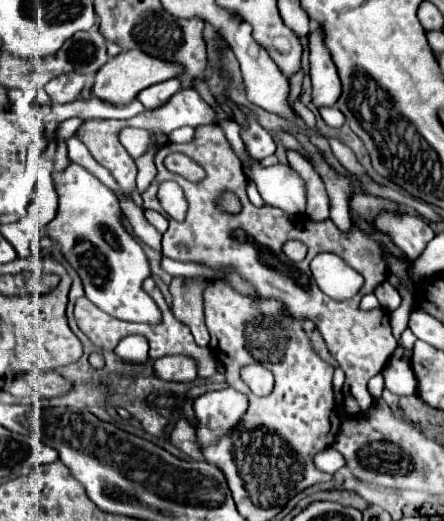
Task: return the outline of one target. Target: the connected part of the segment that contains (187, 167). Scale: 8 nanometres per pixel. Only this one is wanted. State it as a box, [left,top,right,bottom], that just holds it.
[164,154,204,180]

